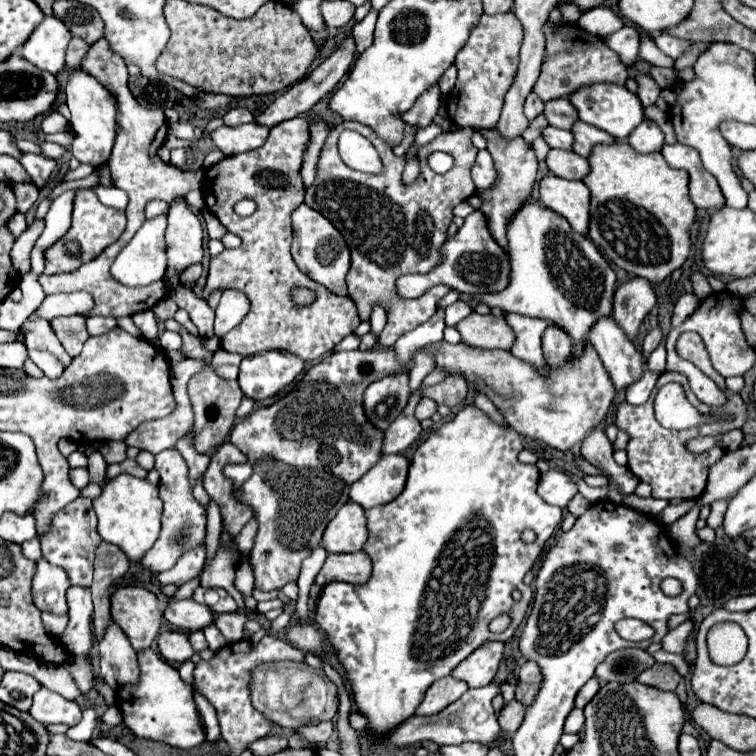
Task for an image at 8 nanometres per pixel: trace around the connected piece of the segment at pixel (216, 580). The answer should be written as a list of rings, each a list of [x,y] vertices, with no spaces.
[[[218,548],[216,558],[206,566],[206,570],[202,572],[202,580],[200,584],[204,588],[224,588],[230,596],[234,596],[234,600],[238,604],[238,608],[245,607],[243,597],[240,598],[240,592],[234,588],[234,554],[226,548]]]

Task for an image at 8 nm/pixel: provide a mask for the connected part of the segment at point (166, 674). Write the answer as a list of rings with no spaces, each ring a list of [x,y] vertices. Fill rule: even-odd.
[[[154,650],[138,652],[140,682],[138,686],[124,686],[116,692],[118,708],[124,714],[124,724],[140,738],[158,740],[174,748],[194,748],[204,742],[202,720],[196,710],[192,688],[180,678],[178,670],[172,668]]]

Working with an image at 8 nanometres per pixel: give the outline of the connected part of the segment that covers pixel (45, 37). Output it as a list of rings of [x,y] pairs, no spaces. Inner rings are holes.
[[[44,16],[38,28],[22,44],[22,58],[40,70],[58,74],[64,68],[64,52],[72,34],[54,16]]]

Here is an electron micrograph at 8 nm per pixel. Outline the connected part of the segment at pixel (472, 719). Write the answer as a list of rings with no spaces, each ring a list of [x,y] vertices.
[[[488,684],[484,688],[466,690],[460,700],[456,700],[454,704],[450,704],[442,712],[438,712],[436,716],[428,716],[428,718],[412,716],[412,718],[408,718],[404,724],[400,724],[396,730],[392,730],[382,740],[382,744],[384,746],[390,746],[390,744],[410,746],[410,744],[418,744],[422,740],[432,740],[438,746],[462,744],[462,742],[478,742],[478,744],[484,744],[484,746],[492,748],[492,744],[496,744],[496,736],[500,736],[498,718],[496,718],[496,712],[492,708],[492,698],[498,692],[500,692],[500,684]]]

